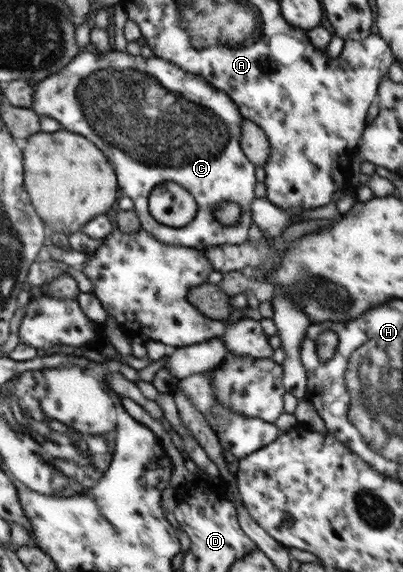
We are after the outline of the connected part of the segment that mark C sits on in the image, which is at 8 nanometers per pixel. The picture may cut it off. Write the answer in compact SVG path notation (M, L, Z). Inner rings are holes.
M87 48L85 51L79 52L75 58L72 59L63 69L59 71L57 75L51 75L46 79L41 80L35 84L36 90L34 93L34 102L31 109L37 113L38 116L47 115L47 117L54 117L60 124L63 130L71 131L79 135L85 136L89 141L92 141L109 160L109 163L113 166L117 181L118 188L123 191L123 195L129 197L134 203L135 213L139 216L140 227L145 231L148 231L155 239L158 239L161 243L167 245L179 245L183 247L193 247L198 250L209 249L210 247L234 245L245 243L247 239L247 231L253 223L251 204L255 199L255 167L247 159L244 151L240 146L240 137L242 134L242 123L244 117L241 115L237 104L223 91L215 89L210 83L207 83L201 76L187 73L180 69L178 65L165 61L155 55L153 57L145 57L142 54L132 55L127 51L117 51L112 49L109 53L97 53L92 48ZM165 181L174 181L184 187L195 198L198 210L196 216L191 223L188 223L185 227L167 227L167 225L160 224L148 210L148 199L150 192L155 189L155 186ZM220 201L232 201L238 203L242 208L242 214L239 222L232 226L225 226L215 219L212 209Z

